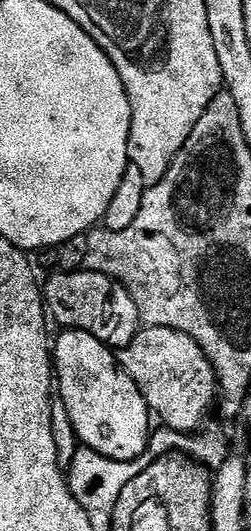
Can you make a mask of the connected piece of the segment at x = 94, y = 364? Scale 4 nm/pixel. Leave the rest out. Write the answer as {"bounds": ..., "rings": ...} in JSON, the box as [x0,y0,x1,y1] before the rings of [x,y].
{"bounds":[51,329,151,462],"rings":[[[62,329],[61,335],[56,335],[55,341],[51,346],[51,357],[55,367],[55,386],[59,391],[59,397],[63,400],[63,404],[67,404],[67,416],[71,420],[71,424],[77,433],[77,441],[81,446],[91,448],[95,452],[99,452],[99,456],[107,456],[111,460],[123,460],[124,462],[133,462],[140,454],[146,453],[149,447],[149,418],[151,422],[151,411],[149,405],[143,400],[143,396],[139,392],[139,388],[135,384],[135,380],[131,380],[131,376],[127,376],[127,372],[122,368],[121,363],[117,361],[117,355],[110,347],[105,346],[99,340],[95,340],[95,336],[91,336],[82,330]]]}

